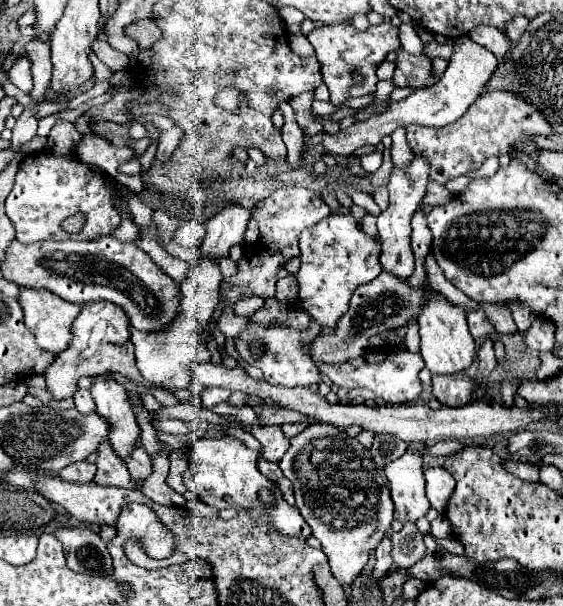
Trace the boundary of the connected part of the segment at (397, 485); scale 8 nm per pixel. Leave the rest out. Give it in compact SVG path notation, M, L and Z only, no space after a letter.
M405 452L399 460L389 462L383 472L391 484L391 498L395 502L397 520L405 524L423 518L431 508L425 496L423 456L417 452Z

